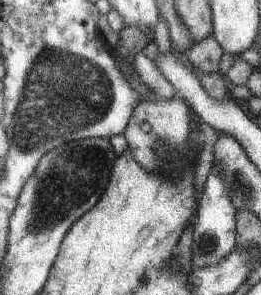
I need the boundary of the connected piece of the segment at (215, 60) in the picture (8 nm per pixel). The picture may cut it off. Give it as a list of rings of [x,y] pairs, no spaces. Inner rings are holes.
[[[214,36],[206,38],[200,44],[194,44],[190,50],[180,50],[180,52],[190,58],[192,66],[198,72],[222,74],[220,72],[220,58],[222,58],[222,54],[226,54],[226,50],[218,42],[218,38],[214,38]]]

